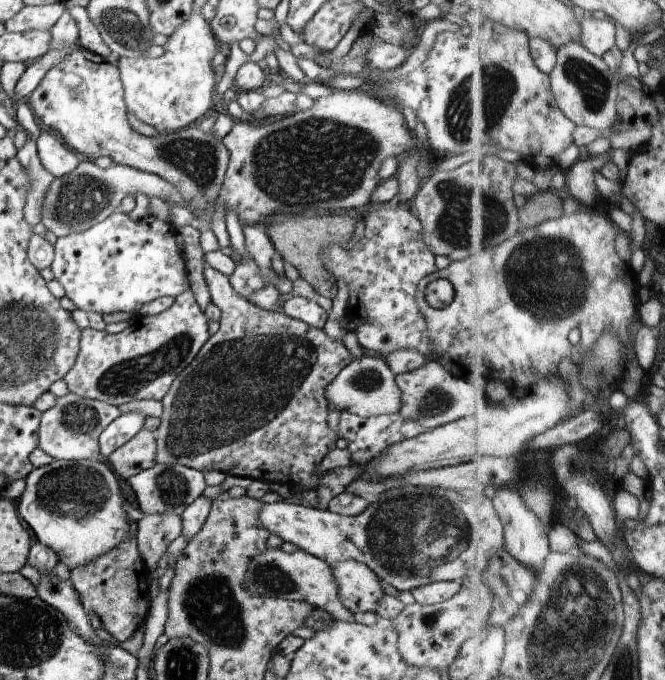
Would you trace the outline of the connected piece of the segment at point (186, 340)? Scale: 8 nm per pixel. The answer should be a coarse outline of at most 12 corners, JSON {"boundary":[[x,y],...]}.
{"boundary":[[192,290],[119,334],[88,327],[64,376],[105,404],[162,401],[210,338]]}

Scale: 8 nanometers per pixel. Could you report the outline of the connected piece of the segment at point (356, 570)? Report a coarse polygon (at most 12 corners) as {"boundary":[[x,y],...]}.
{"boundary":[[356,560],[331,567],[340,603],[357,617],[384,595],[376,574]]}

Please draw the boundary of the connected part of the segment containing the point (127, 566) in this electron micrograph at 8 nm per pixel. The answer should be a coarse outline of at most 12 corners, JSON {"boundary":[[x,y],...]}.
{"boundary":[[128,538],[70,572],[86,613],[119,642],[145,623],[149,571]]}

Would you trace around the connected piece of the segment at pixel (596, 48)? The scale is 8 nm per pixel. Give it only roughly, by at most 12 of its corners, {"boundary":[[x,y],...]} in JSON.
{"boundary":[[612,18],[583,21],[583,45],[597,56],[618,46]]}

